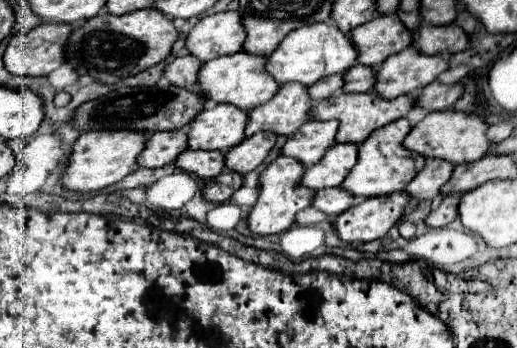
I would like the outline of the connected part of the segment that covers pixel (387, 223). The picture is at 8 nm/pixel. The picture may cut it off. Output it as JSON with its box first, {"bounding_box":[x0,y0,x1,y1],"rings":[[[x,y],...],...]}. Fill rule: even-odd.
{"bounding_box":[335,190,413,242],"rings":[[[401,190],[389,196],[367,198],[335,218],[337,234],[343,242],[371,242],[383,238],[395,226],[413,198]]]}

